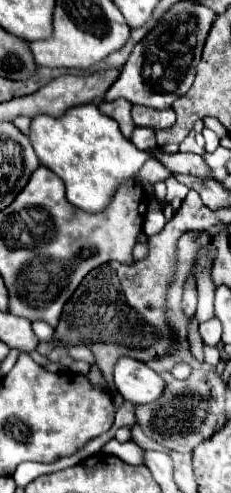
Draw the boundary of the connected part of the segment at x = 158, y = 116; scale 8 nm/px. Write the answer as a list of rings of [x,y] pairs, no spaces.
[[[133,105],[133,121],[137,127],[151,127],[151,129],[171,129],[175,123],[175,113],[173,109],[165,109],[165,111],[157,111],[151,107],[141,107],[141,105]]]

